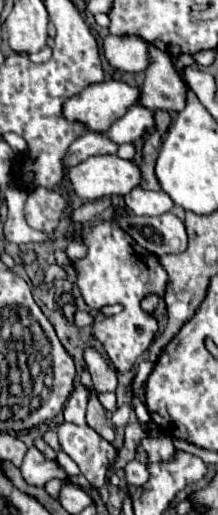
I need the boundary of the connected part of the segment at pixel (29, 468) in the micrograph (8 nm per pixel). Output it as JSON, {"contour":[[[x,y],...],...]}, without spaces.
{"contour":[[[30,446],[26,456],[24,456],[24,462],[20,466],[22,470],[22,476],[28,484],[34,484],[34,486],[44,486],[48,480],[52,478],[64,478],[68,476],[66,470],[58,464],[58,462],[50,462],[38,448]]]}

